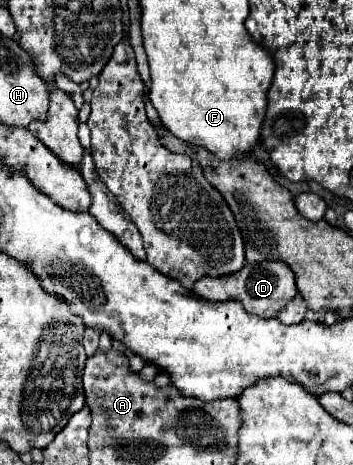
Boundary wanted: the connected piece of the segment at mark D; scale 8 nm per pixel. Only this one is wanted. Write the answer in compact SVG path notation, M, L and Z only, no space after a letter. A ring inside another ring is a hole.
M261 262L261 264L245 264L235 274L221 276L221 278L203 278L197 280L193 286L193 292L205 300L213 302L225 302L225 300L237 300L243 304L243 308L249 314L261 316L261 318L271 318L279 308L285 308L291 298L297 296L297 284L291 268L283 262Z

